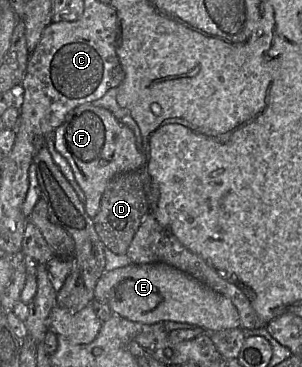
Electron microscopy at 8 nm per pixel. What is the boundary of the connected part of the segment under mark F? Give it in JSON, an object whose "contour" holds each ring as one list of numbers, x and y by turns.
{"contour":[[90,103,74,108,53,135,56,150,69,163,78,185,85,194,84,207,91,218,98,214,103,193,116,175,140,171,144,166,144,154,137,146,132,130,105,108]]}

